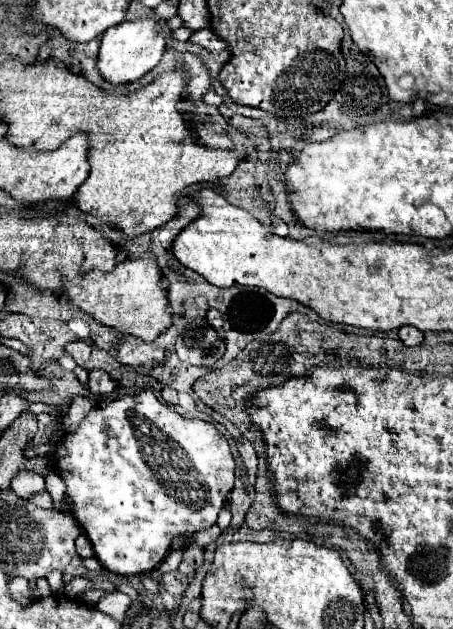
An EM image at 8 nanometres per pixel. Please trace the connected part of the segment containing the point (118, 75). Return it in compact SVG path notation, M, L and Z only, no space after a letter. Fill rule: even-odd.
M136 18L126 20L114 28L108 28L102 34L100 54L98 54L98 70L102 76L112 84L126 84L142 78L146 72L150 72L162 58L166 50L164 32L158 18Z

